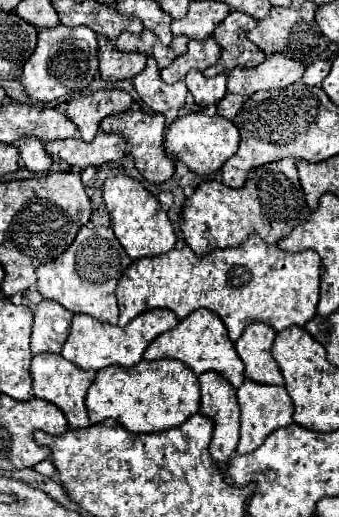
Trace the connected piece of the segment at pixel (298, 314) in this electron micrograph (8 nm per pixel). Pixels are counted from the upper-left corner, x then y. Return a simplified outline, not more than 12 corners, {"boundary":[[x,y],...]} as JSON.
{"boundary":[[252,234],[134,260],[120,326],[152,308],[216,312],[230,340],[304,326],[322,260]]}

